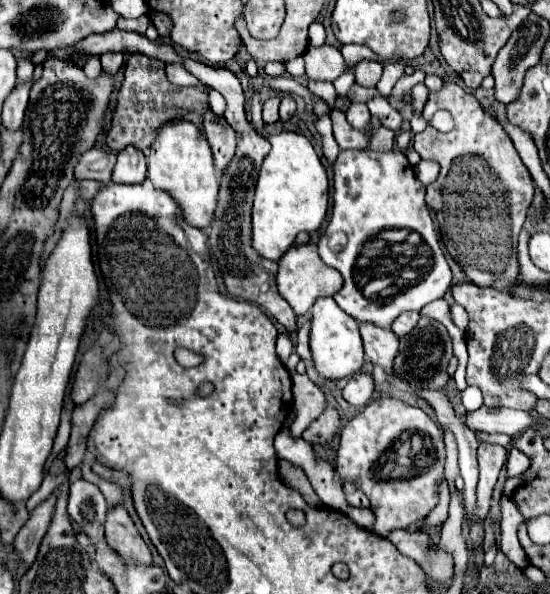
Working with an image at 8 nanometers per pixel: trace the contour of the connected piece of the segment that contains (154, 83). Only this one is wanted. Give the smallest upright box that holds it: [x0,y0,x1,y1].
[106,54,208,156]

